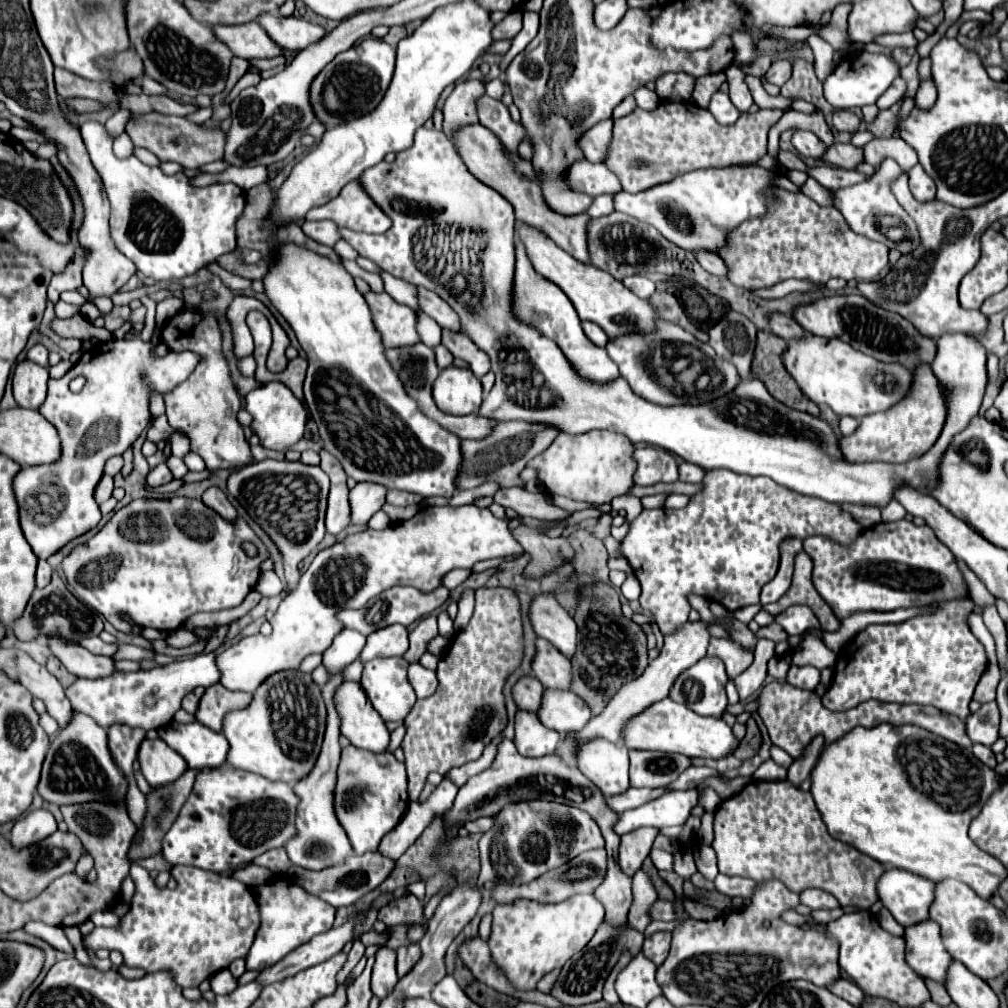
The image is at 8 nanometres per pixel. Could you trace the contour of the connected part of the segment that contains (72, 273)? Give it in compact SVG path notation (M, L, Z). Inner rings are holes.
M79 249L77 251L79 257L75 257L75 265L67 267L67 273L61 273L61 275L55 275L49 283L49 289L47 289L47 297L55 303L61 295L61 291L77 291L83 281L81 281L81 267L83 267L83 261L85 261L85 255L83 251Z

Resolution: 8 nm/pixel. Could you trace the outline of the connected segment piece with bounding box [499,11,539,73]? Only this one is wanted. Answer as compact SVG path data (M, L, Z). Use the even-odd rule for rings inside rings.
M525 11L525 13L523 13L522 29L515 35L515 37L513 37L511 49L509 49L509 51L503 55L503 59L501 59L499 66L502 73L506 71L510 62L513 61L513 57L515 57L517 53L521 53L521 51L535 39L537 29L539 29L539 15L537 15L537 13Z

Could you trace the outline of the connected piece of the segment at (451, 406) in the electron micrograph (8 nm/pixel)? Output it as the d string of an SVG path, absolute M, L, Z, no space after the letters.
M447 367L433 383L433 399L445 413L475 413L481 407L481 381L469 369Z

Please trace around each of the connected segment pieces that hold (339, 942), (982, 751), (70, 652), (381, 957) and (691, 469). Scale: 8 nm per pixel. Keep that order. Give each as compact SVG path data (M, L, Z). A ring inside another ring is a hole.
M359 917L355 921L345 923L343 927L333 927L327 933L317 935L315 939L307 941L305 945L293 949L279 963L263 969L255 981L261 987L267 987L271 983L277 983L277 981L283 981L287 977L293 977L295 973L299 973L303 969L309 969L309 967L313 967L313 965L317 965L321 961L327 961L329 957L339 953L347 941L351 941L353 925L357 921L359 921Z
M973 745L973 755L981 761L981 763L985 763L987 767L995 767L997 765L997 761L995 761L995 755L993 755L993 751L991 751L991 747L987 747L987 745Z
M51 641L51 651L67 667L69 673L87 679L101 679L117 673L115 661L111 657L101 657L87 653L81 645L63 645L63 641Z
M381 947L377 951L377 961L373 967L373 979L371 979L371 991L375 997L385 999L389 993L393 993L399 977L395 971L395 951L391 947Z
M681 463L679 465L679 481L685 481L685 483L699 483L703 479L703 469L699 469L697 465L691 465L691 463Z

